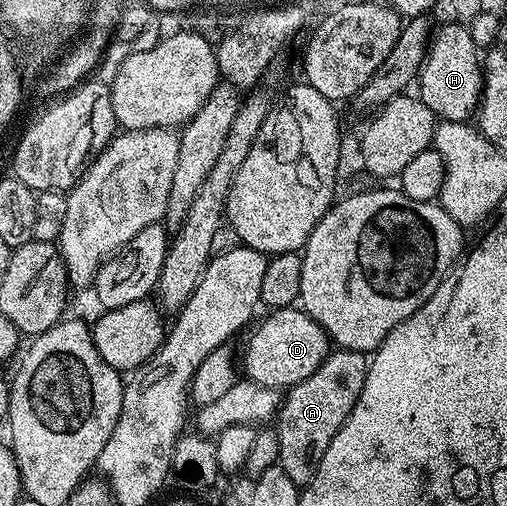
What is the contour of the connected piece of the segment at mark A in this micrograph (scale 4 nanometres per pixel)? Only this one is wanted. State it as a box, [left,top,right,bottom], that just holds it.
[274,348,368,487]

